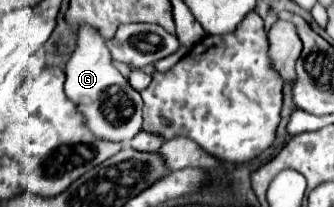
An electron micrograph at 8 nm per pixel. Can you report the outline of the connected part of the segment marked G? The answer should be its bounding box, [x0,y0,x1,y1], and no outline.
[66,26,142,142]

